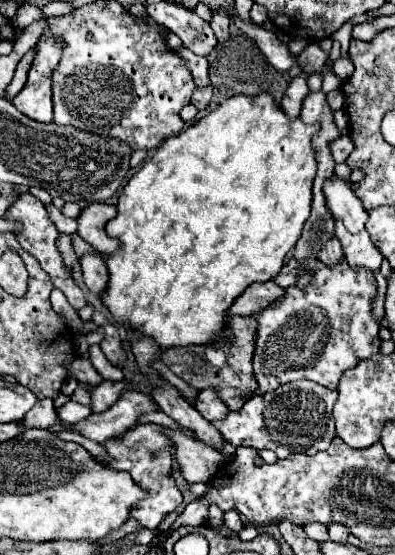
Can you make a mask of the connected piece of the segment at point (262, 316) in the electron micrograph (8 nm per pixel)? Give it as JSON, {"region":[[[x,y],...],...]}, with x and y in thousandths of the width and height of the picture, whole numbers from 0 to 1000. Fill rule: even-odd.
{"region":[[[782,468],[782,483],[797,486],[792,515],[772,523],[732,515],[711,537],[641,566],[651,577],[641,667],[661,710],[762,681],[848,703],[878,663],[959,634],[959,584],[939,573],[949,497],[929,486],[894,486],[878,472],[833,483],[808,468]]]}

